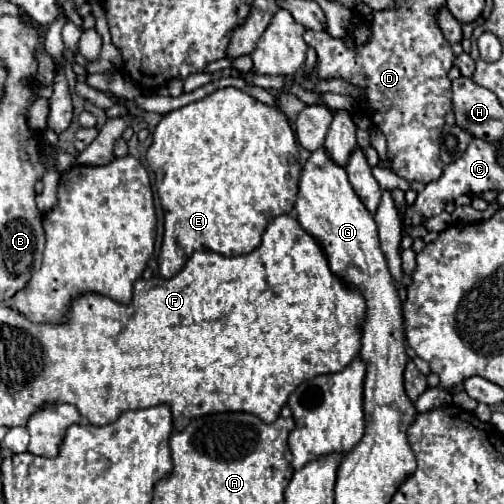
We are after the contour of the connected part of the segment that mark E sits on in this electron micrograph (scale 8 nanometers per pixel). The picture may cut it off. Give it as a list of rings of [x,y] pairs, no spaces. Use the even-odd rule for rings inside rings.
[[[224,87],[224,89],[218,89],[210,95],[206,95],[204,99],[200,101],[192,101],[176,111],[170,111],[162,117],[162,121],[158,123],[154,135],[152,135],[152,145],[148,149],[148,155],[146,155],[146,161],[150,165],[150,169],[154,169],[154,177],[156,177],[156,191],[158,191],[158,197],[160,197],[160,203],[162,203],[162,209],[164,209],[164,243],[162,243],[162,249],[160,249],[160,257],[158,257],[158,265],[160,265],[160,275],[170,279],[174,277],[182,267],[184,263],[188,261],[188,257],[194,253],[194,251],[214,251],[214,253],[220,253],[220,255],[226,255],[226,257],[234,257],[234,255],[244,255],[244,253],[250,253],[254,251],[258,245],[260,245],[260,239],[262,239],[262,233],[266,229],[266,225],[278,217],[278,215],[286,215],[294,209],[294,203],[296,203],[296,195],[298,195],[298,179],[300,179],[300,163],[298,163],[298,143],[296,143],[296,137],[288,125],[288,119],[282,111],[278,111],[276,107],[268,107],[264,103],[260,103],[258,99],[254,99],[252,95],[248,95],[246,91],[242,89],[236,89],[236,87]]]

